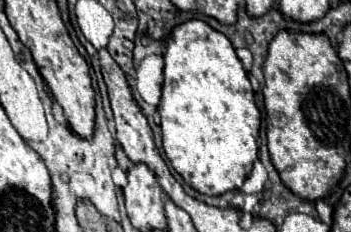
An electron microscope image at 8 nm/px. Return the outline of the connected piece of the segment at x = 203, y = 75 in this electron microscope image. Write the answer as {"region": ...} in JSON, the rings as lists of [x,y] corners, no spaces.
{"region":[[[191,19],[171,31],[163,53],[163,95],[159,103],[163,151],[173,169],[183,177],[187,185],[205,195],[223,195],[227,191],[239,191],[257,159],[257,137],[261,125],[261,113],[255,105],[255,95],[239,57],[231,41],[211,29],[199,19]]]}

